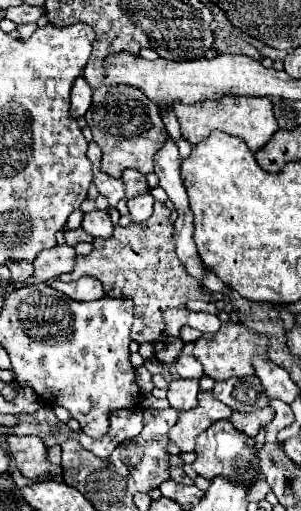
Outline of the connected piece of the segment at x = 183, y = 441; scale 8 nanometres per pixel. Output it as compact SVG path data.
M200 391L198 393L198 407L190 411L182 411L178 415L176 425L170 429L168 437L172 443L176 443L182 451L194 451L196 437L208 429L214 421L228 419L232 415L232 409L228 409L222 401L216 401L212 393Z

